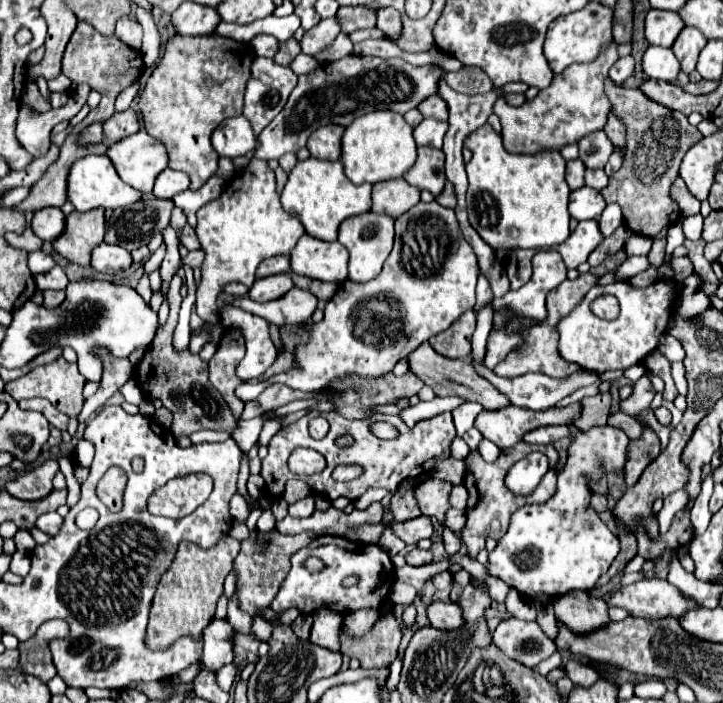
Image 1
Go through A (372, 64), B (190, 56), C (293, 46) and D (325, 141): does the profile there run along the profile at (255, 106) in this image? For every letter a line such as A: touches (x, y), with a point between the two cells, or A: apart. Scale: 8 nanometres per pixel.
A: touches (281, 110)
B: touches (246, 84)
C: touches (280, 64)
D: apart

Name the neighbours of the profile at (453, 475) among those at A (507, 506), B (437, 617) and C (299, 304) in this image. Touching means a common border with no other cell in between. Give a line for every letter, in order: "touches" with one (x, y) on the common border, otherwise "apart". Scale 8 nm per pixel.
A: touches (465, 471)
B: apart
C: apart

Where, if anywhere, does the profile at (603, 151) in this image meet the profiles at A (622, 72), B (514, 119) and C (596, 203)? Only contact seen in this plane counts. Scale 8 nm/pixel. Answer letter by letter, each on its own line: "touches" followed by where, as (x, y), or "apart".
A: apart
B: touches (590, 132)
C: apart

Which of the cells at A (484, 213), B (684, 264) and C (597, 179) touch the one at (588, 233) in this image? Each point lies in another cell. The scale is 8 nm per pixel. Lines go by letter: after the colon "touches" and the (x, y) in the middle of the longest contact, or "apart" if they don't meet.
A: touches (561, 242)
B: apart
C: apart

